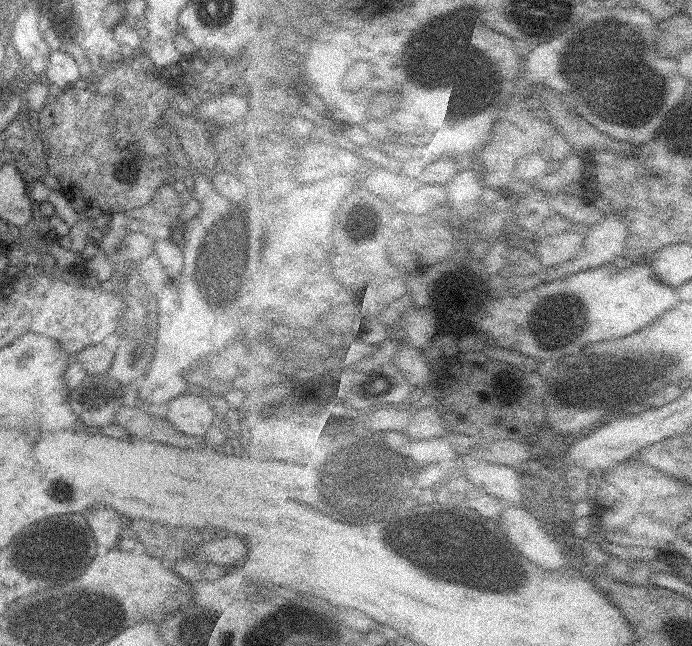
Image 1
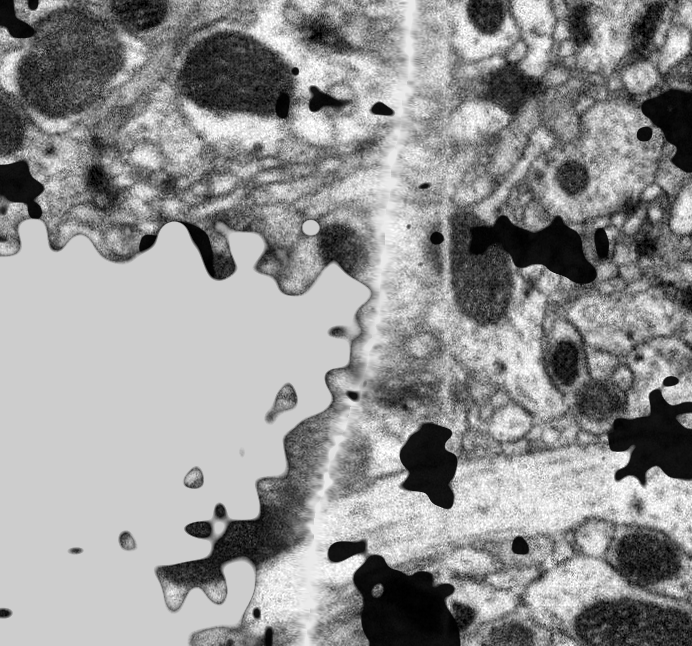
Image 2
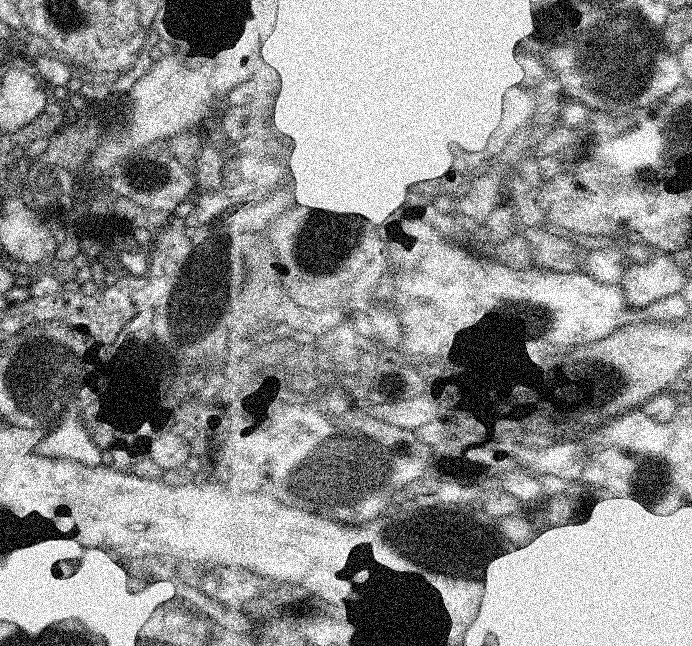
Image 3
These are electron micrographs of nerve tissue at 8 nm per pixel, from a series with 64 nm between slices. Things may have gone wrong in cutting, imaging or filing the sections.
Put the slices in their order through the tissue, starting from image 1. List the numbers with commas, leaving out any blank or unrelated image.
1, 2, 3

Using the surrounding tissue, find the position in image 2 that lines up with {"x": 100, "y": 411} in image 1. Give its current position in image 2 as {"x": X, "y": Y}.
{"x": 600, "y": 420}

